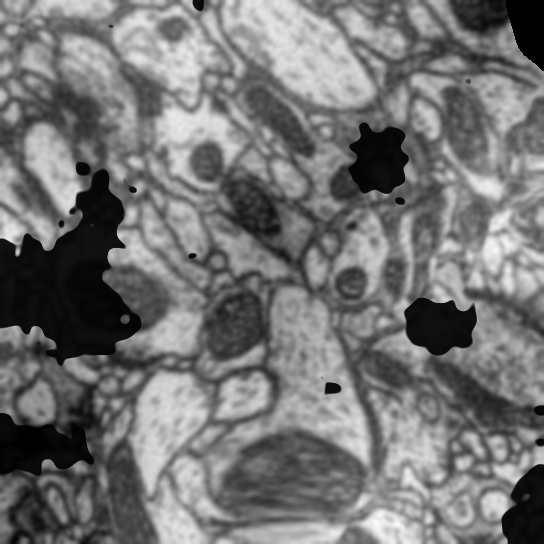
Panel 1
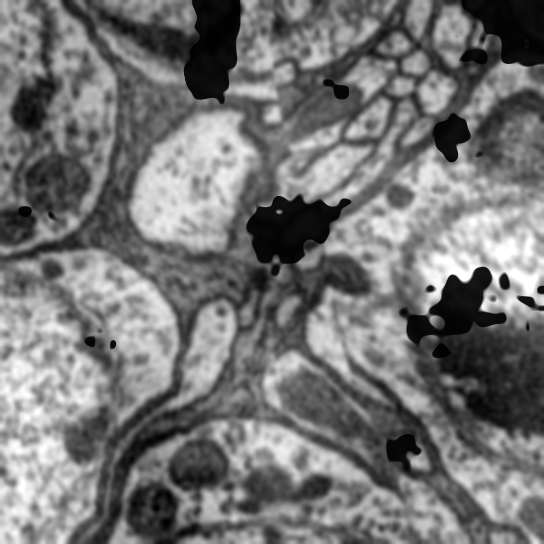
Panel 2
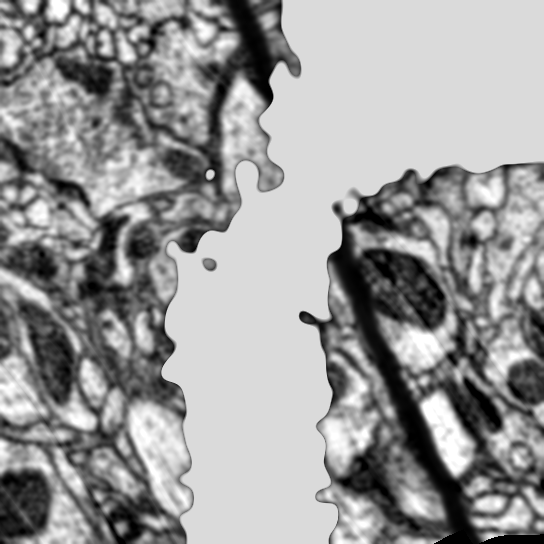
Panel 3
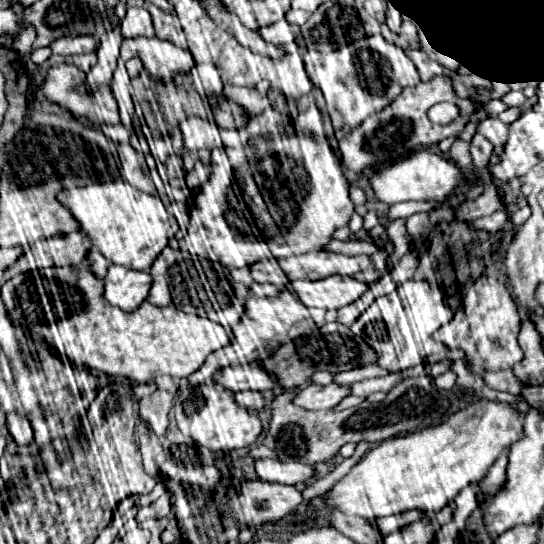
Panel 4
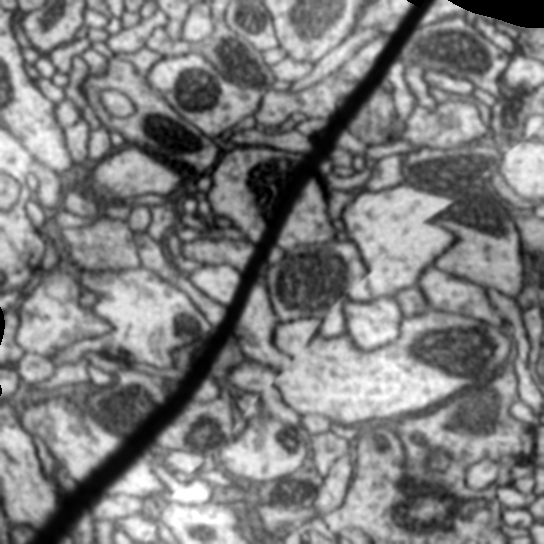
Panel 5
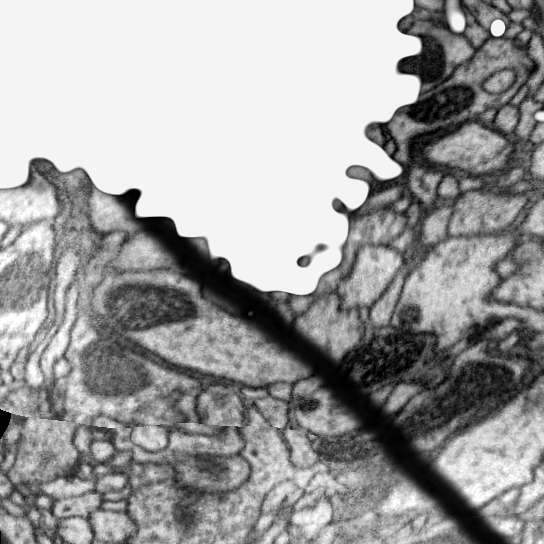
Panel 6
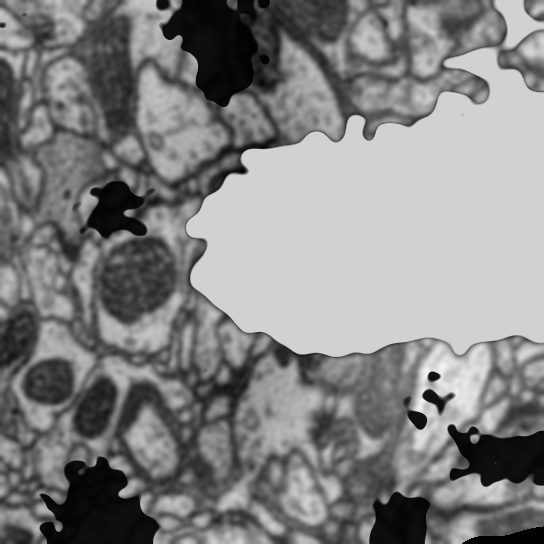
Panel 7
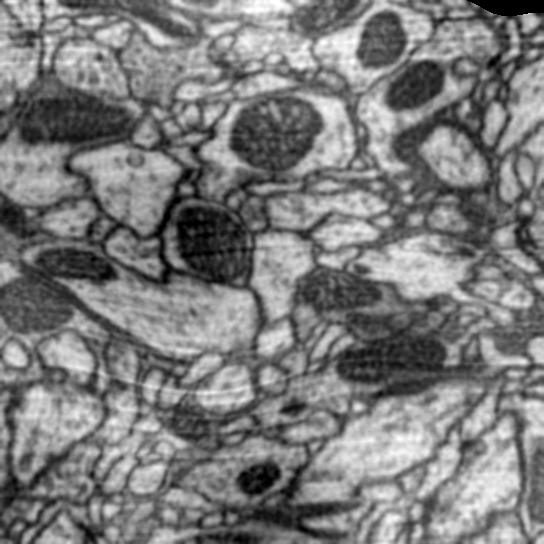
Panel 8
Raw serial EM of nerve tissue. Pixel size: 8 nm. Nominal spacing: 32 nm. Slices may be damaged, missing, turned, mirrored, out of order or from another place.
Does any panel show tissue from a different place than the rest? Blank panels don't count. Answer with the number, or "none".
2

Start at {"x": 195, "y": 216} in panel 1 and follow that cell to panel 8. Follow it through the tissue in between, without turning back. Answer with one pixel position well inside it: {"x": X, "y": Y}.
{"x": 343, "y": 231}

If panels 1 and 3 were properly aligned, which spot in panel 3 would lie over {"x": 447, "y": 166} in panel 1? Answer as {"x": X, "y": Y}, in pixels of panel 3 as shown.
{"x": 75, "y": 325}

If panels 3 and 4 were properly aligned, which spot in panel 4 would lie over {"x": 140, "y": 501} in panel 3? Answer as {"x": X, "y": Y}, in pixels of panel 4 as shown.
{"x": 442, "y": 520}

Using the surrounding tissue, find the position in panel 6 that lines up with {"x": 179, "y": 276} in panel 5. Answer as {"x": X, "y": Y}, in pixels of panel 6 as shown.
{"x": 406, "y": 257}

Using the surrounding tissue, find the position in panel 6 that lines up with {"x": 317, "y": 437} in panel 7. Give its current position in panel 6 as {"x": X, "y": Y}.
{"x": 492, "y": 319}

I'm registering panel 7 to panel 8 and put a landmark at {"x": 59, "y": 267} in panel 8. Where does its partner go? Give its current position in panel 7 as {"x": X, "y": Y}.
{"x": 264, "y": 41}

